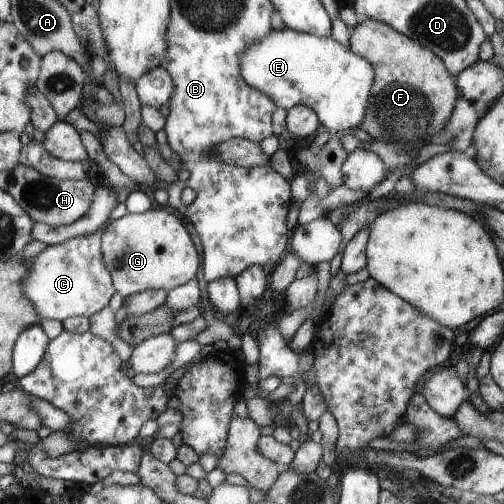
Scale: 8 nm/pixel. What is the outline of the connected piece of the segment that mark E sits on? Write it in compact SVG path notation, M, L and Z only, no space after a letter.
M295 29L276 30L266 38L256 40L240 58L243 81L272 97L275 103L289 111L296 105L308 106L317 114L321 129L348 134L361 126L368 115L368 100L375 88L375 67L363 56L331 36L316 35Z

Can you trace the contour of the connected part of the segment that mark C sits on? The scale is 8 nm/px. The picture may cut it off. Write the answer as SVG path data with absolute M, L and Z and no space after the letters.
M104 227L90 236L74 237L62 244L49 245L30 260L32 272L28 272L24 280L24 296L36 306L36 312L44 320L53 318L62 322L71 316L90 318L108 307L112 294L118 290L114 290L111 271L102 262L102 232Z

